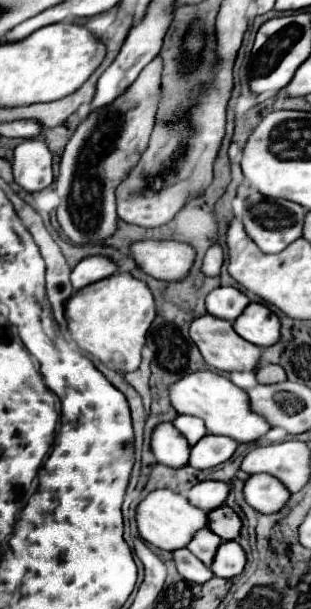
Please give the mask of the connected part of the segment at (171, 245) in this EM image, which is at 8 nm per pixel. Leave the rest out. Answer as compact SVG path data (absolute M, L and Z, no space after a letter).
M136 241L128 245L128 255L150 277L160 281L184 279L194 263L194 249L178 241Z

